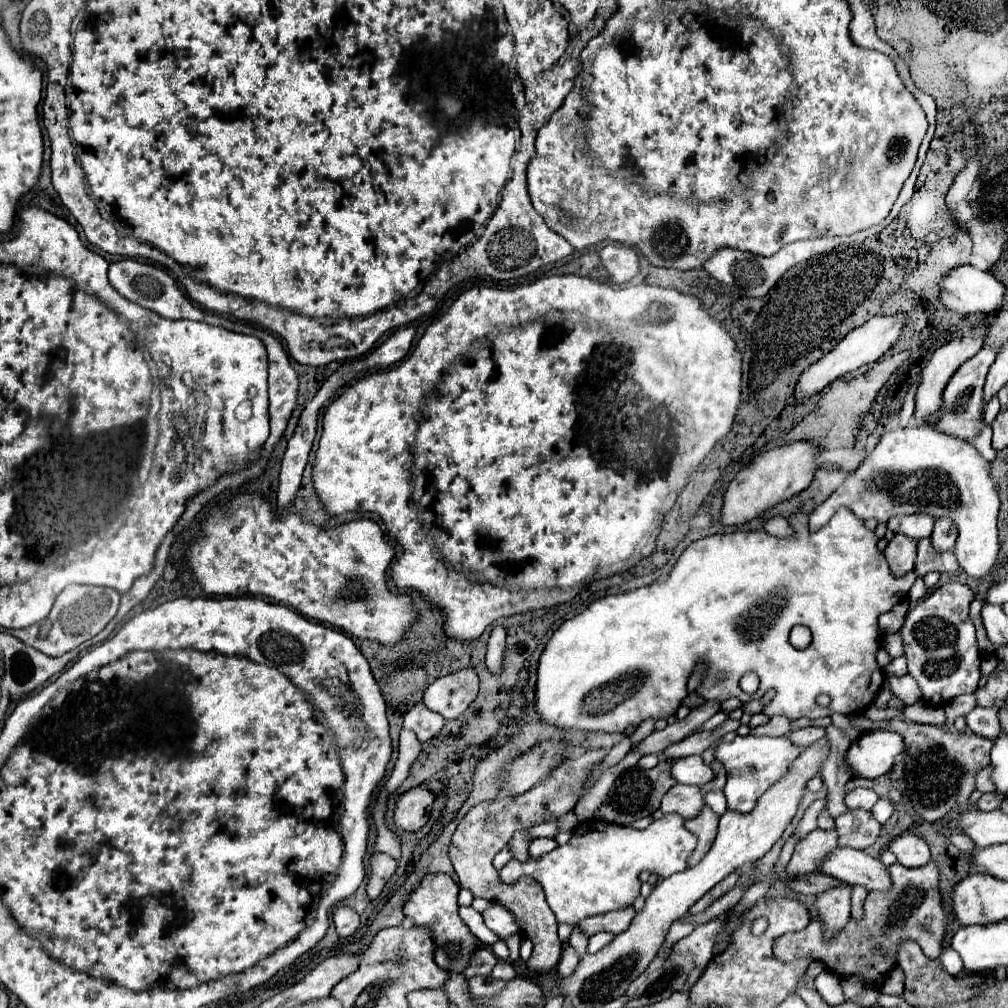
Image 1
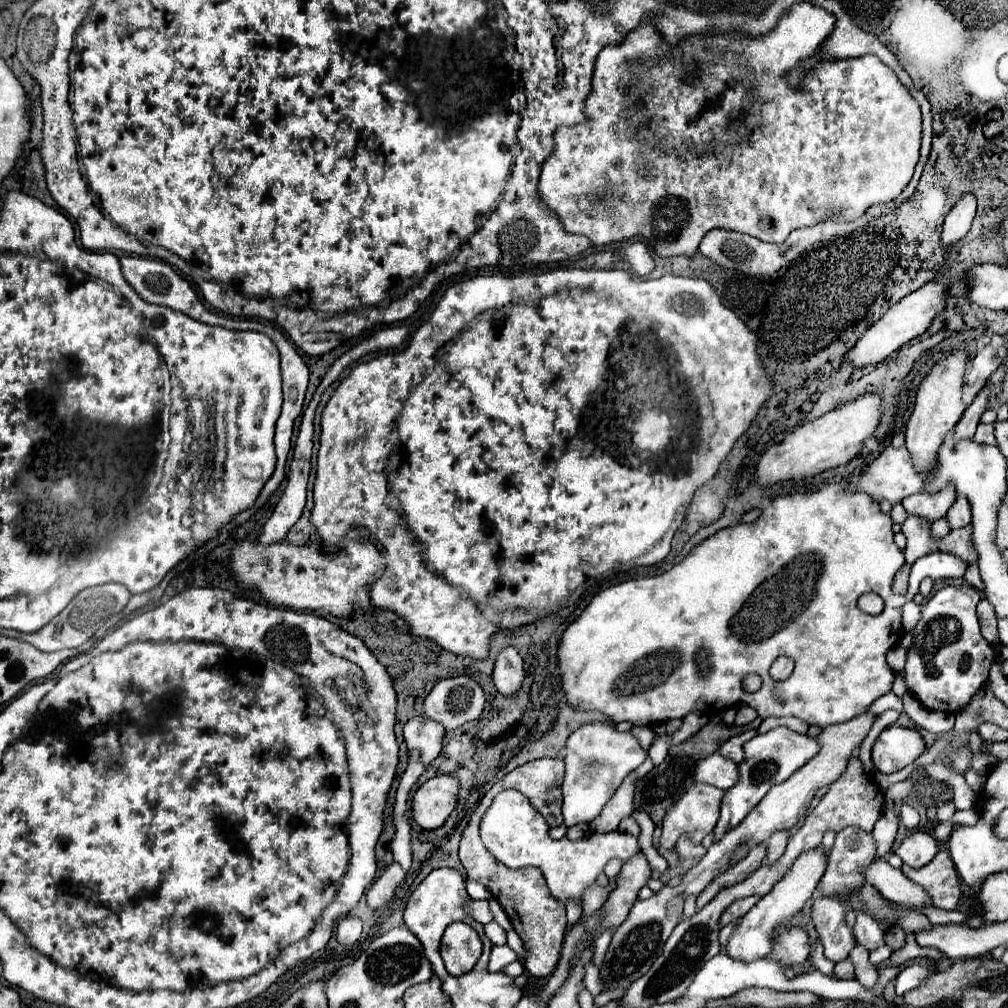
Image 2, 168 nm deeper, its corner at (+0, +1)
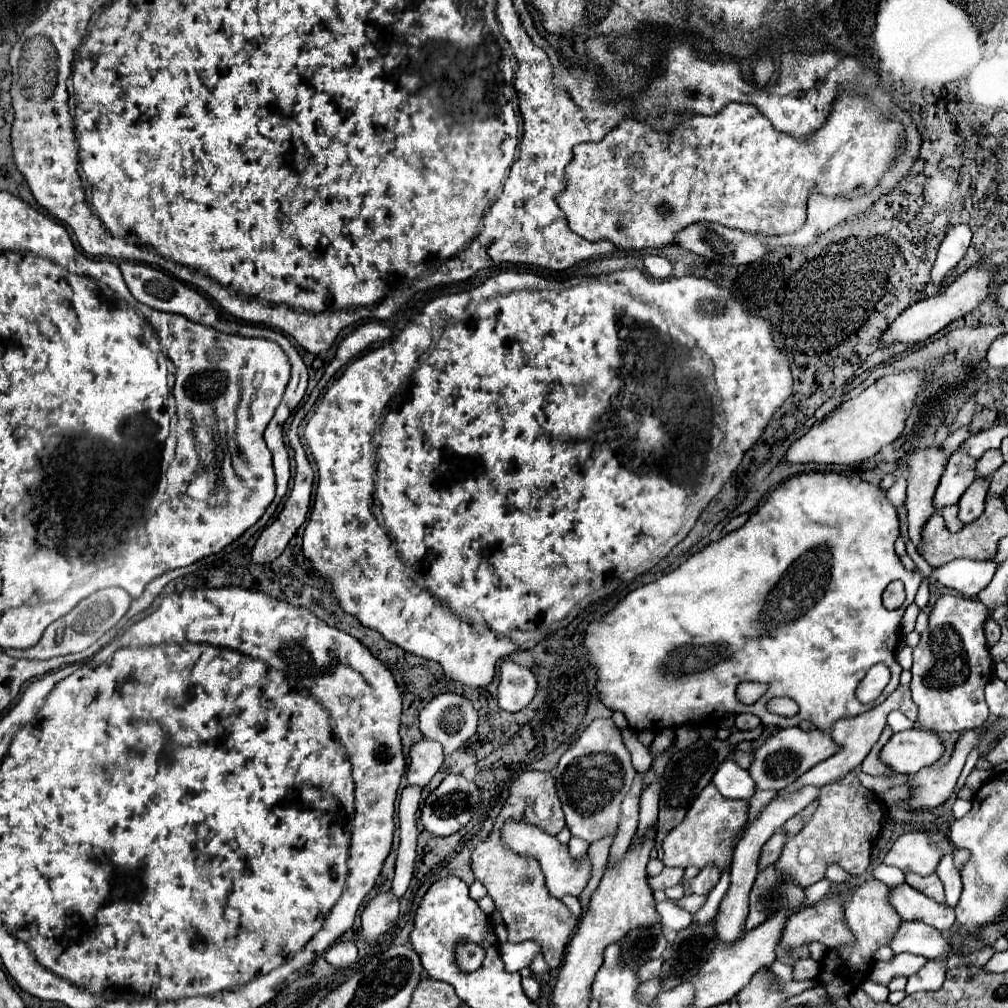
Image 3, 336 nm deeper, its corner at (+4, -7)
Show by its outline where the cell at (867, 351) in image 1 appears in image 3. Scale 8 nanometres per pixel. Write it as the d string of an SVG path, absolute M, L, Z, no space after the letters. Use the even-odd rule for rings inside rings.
M976 267L974 269L968 269L956 281L952 281L946 289L938 291L932 297L926 297L922 301L916 301L906 311L902 311L898 315L898 319L882 333L880 347L884 349L884 347L892 347L896 343L918 345L918 343L926 341L928 337L932 337L934 333L938 333L940 329L944 329L948 323L952 323L954 319L970 313L990 293L990 281L992 281L992 271L976 269Z

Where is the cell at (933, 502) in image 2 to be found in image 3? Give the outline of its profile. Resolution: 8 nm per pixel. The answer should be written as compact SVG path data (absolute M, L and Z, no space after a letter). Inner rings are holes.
M956 449L948 463L946 471L940 479L940 485L934 495L934 507L940 511L946 505L956 505L962 493L972 485L974 481L974 465L976 459L972 459L964 449Z

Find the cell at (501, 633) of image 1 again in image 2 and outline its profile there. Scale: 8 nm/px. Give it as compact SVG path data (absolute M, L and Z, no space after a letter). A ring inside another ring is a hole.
M506 647L504 651L498 653L492 677L494 677L494 685L498 693L506 697L514 695L520 689L526 677L526 671L524 671L524 659L514 647Z

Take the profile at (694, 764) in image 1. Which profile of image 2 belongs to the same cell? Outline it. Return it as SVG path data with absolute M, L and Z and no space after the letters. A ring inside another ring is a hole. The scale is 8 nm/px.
M714 753L708 759L702 759L702 763L698 763L694 779L720 789L730 789L732 785L738 783L740 775L738 775L738 765L732 759Z

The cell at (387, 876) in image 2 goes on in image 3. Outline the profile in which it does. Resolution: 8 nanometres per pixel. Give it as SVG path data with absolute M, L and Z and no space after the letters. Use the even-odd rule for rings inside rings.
M380 891L362 911L362 935L366 939L376 939L386 933L398 917L398 899L392 891Z

